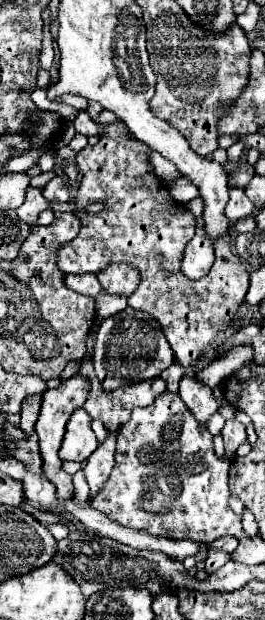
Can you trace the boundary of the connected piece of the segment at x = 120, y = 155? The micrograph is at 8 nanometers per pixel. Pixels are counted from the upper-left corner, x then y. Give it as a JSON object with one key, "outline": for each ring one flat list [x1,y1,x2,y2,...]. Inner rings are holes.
{"outline":[[122,121,110,123,100,133,100,141,94,147,84,147,78,153,76,165,82,173,82,181,74,197,72,213,80,219,80,233,58,249,58,269,62,269,62,273,82,275,96,273,110,263,130,263,138,267,142,283,128,297,128,305,150,313,162,325,178,363,186,369,178,395,192,415,206,425,218,411,218,403,212,397,212,389,200,385,188,373,202,361,206,347,214,343,218,335,226,333,248,291,248,271,230,247,232,235,214,243,216,263,208,277,190,281,182,275,180,263,186,243,194,237,196,219,186,203,174,201,168,193,168,185,156,177,146,143,128,134],[94,201,102,201,104,209,98,213,87,211,87,206]]}

